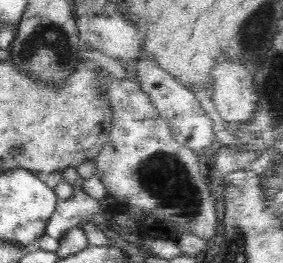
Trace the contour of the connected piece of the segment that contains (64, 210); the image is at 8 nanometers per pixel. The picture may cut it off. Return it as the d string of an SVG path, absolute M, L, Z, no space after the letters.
M80 179L73 186L75 192L71 198L58 203L47 223L46 234L58 242L68 230L79 226L79 224L93 223L100 230L108 227L107 219L99 218L97 214L98 202L89 198L81 189L82 180Z

